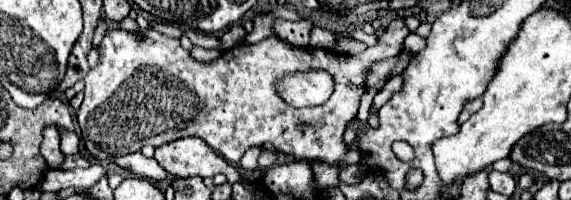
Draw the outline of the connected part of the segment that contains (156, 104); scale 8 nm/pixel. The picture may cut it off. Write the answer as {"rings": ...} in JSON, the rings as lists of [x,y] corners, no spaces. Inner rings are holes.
{"rings":[[[393,20],[389,30],[379,38],[379,42],[357,56],[337,54],[321,48],[293,48],[287,46],[281,38],[267,38],[259,44],[241,44],[231,50],[225,50],[217,60],[205,64],[195,60],[175,38],[167,38],[155,30],[141,30],[139,34],[115,28],[105,34],[99,50],[99,64],[89,70],[85,78],[85,100],[77,112],[77,120],[81,126],[81,136],[85,148],[97,160],[111,160],[113,156],[139,152],[143,146],[163,146],[179,138],[197,136],[203,138],[217,154],[221,154],[229,164],[237,164],[245,150],[251,146],[273,144],[273,148],[281,154],[295,156],[303,162],[325,162],[339,164],[339,182],[343,184],[359,184],[365,178],[363,168],[357,164],[355,170],[345,170],[341,160],[347,154],[347,146],[343,144],[343,132],[349,120],[357,116],[359,98],[365,92],[365,72],[373,62],[397,56],[403,50],[403,40],[409,36],[409,28],[405,22]],[[307,70],[327,70],[333,76],[335,90],[331,98],[313,108],[293,108],[279,96],[275,84],[287,76]]]}

